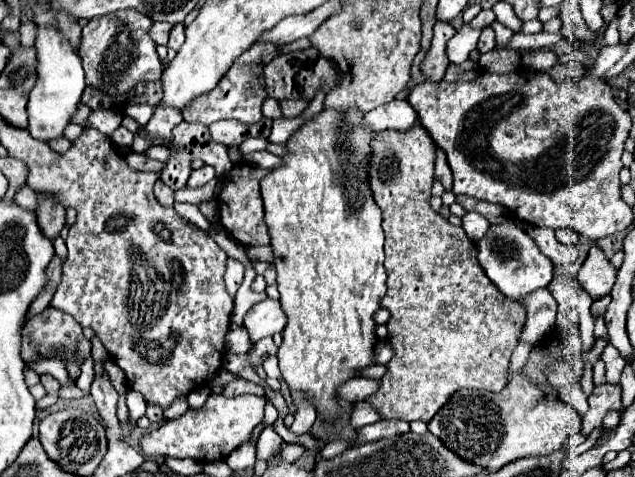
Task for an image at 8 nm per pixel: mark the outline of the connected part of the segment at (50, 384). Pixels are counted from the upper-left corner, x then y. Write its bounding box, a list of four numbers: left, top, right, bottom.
[37,375,59,407]

